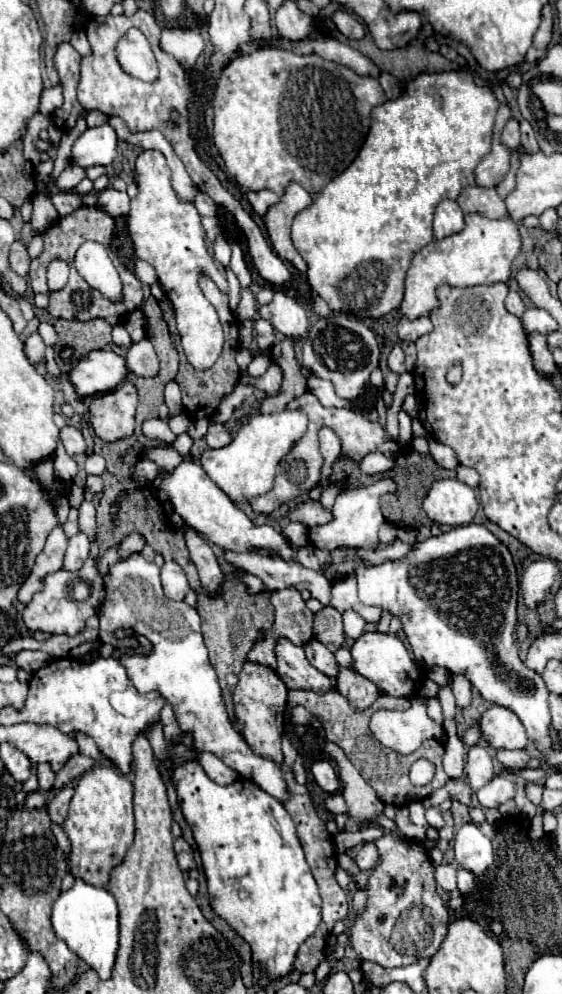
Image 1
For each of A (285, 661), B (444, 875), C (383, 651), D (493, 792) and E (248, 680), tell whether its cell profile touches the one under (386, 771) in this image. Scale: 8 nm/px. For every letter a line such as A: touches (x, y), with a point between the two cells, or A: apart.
A: touches (312, 690)
B: apart
C: touches (393, 696)
D: apart
E: touches (286, 698)

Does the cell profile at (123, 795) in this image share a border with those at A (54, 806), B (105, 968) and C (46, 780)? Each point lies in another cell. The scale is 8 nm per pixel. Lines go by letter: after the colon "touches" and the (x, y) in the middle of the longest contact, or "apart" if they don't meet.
A: touches (69, 805)
B: touches (89, 883)
C: apart

